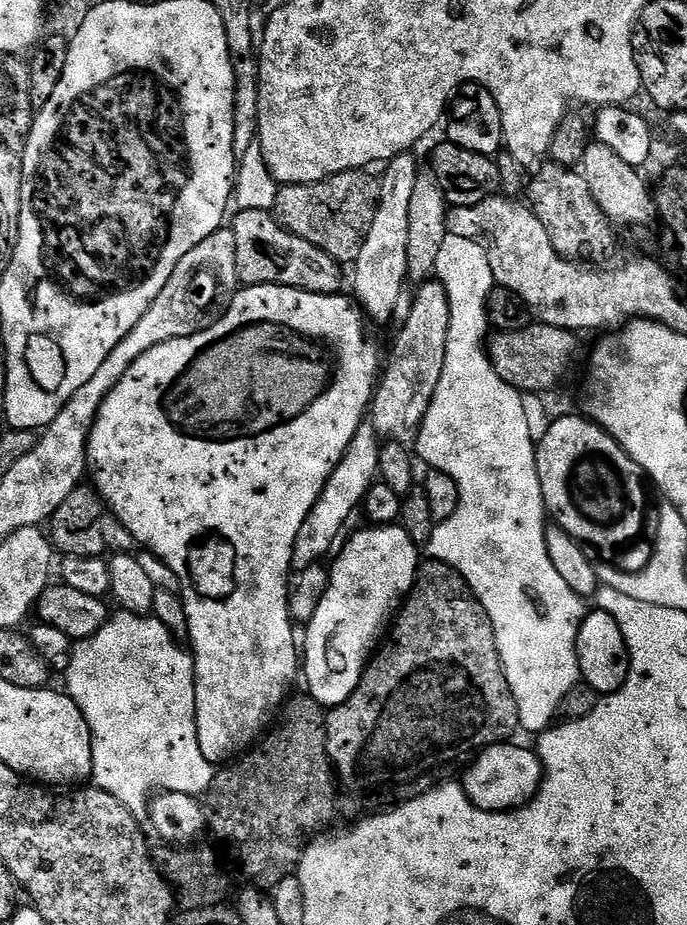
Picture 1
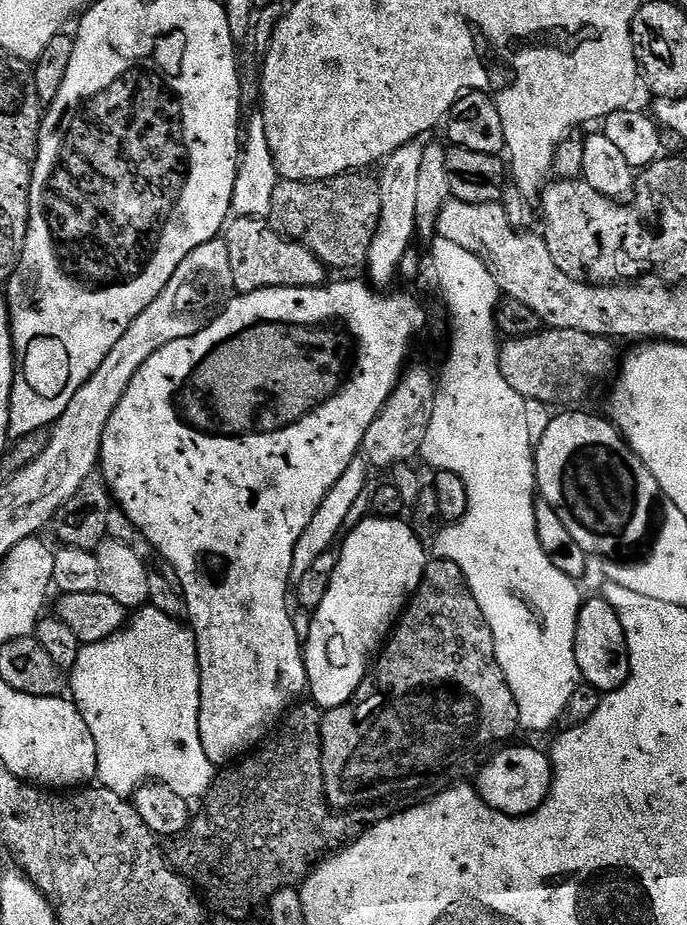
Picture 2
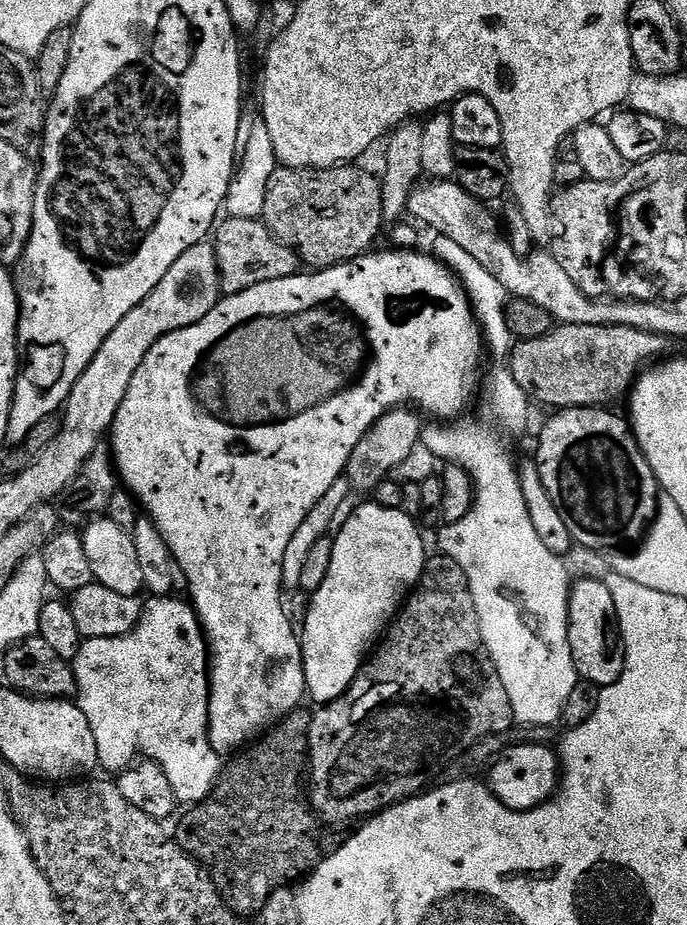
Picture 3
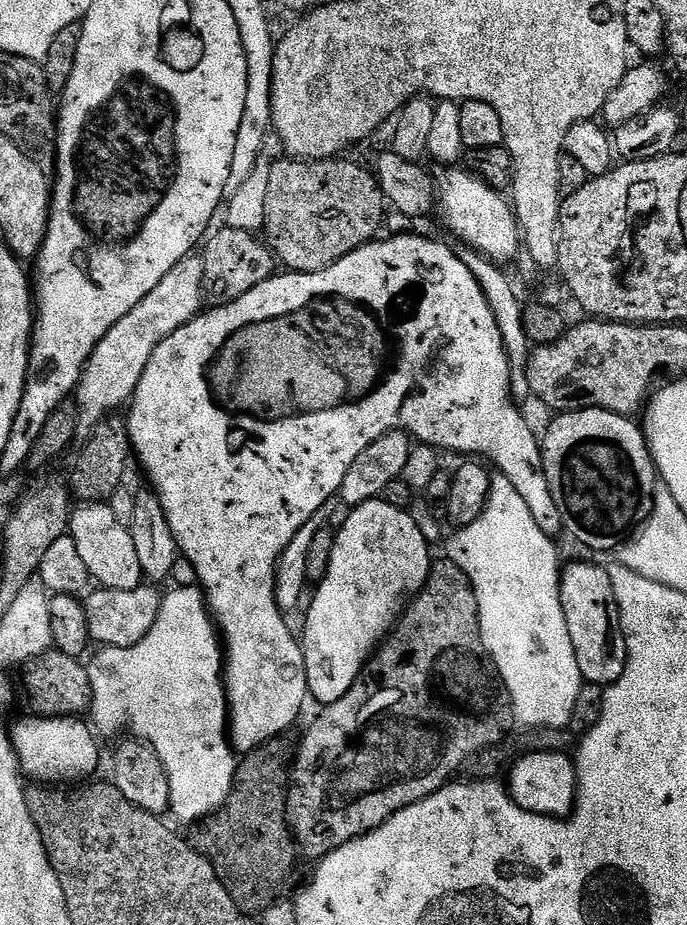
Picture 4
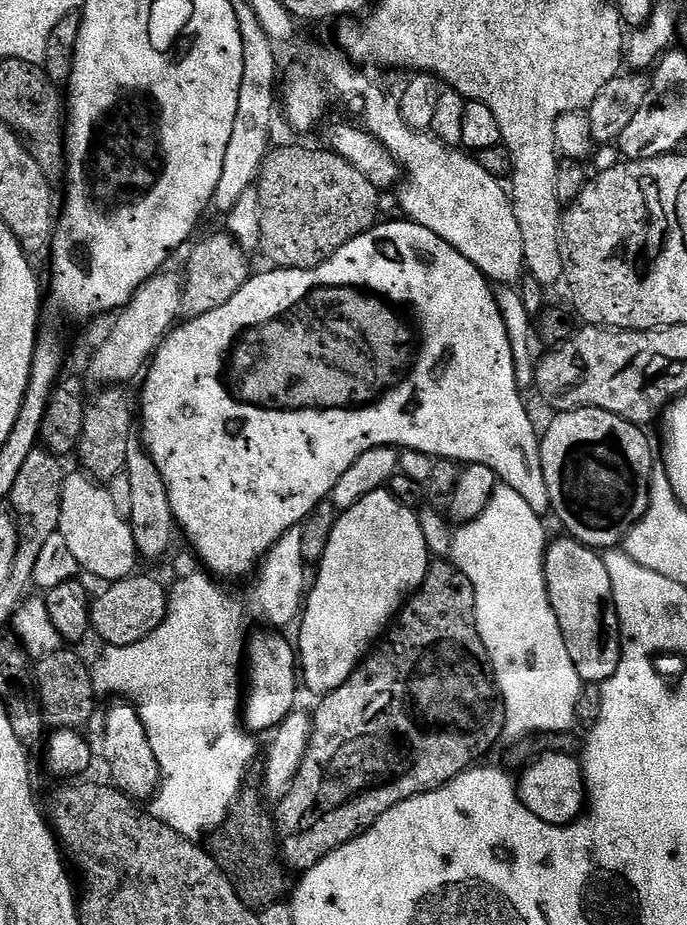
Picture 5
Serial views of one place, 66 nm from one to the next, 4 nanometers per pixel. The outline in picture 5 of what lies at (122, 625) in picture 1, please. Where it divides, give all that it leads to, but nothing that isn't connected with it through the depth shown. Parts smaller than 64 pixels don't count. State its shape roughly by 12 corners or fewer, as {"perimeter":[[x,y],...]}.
{"perimeter":[[203,571],[90,664],[160,767],[151,815],[200,838],[245,787],[244,616]]}

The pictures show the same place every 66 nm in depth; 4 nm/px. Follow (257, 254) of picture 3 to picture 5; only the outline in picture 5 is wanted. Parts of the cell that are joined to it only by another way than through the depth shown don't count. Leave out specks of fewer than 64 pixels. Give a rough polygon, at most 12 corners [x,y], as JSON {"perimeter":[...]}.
{"perimeter":[[230,235],[191,245],[180,311],[218,310],[242,290],[249,257]]}

